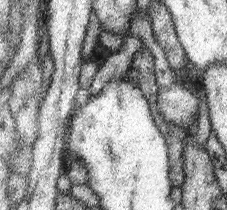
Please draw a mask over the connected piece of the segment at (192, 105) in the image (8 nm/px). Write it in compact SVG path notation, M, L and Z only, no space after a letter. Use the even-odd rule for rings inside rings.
M180 84L161 87L157 93L157 104L167 122L181 128L194 128L198 124L201 100L189 88Z

